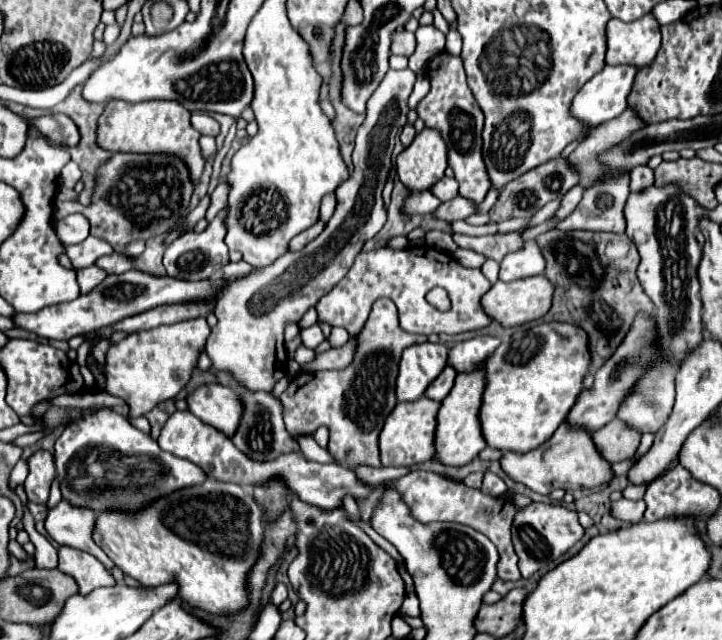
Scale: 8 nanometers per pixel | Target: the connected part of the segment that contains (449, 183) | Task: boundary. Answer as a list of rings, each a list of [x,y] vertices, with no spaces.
[[[443,177],[439,183],[435,183],[435,189],[431,189],[431,193],[441,201],[451,201],[459,193],[457,189],[459,189],[459,183],[453,177]]]

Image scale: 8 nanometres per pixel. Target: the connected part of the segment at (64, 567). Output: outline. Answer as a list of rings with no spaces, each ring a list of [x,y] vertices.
[[[67,545],[59,547],[59,571],[71,575],[77,581],[81,595],[91,593],[97,587],[115,585],[115,579],[103,567],[103,563],[99,563],[89,553],[67,547]]]

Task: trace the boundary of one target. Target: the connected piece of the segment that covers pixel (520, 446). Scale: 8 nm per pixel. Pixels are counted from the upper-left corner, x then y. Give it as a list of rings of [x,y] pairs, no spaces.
[[[547,321],[531,325],[527,329],[519,327],[507,341],[501,343],[501,347],[485,363],[487,387],[483,393],[479,417],[487,445],[493,449],[501,451],[509,449],[517,453],[527,453],[543,445],[553,435],[553,431],[565,421],[567,413],[575,405],[583,389],[583,379],[589,373],[589,365],[591,365],[589,335],[581,327],[567,321]]]

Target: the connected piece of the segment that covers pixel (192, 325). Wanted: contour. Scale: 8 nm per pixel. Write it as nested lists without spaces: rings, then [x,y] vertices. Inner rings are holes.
[[[195,317],[189,321],[127,335],[119,343],[111,345],[105,355],[103,369],[107,379],[107,393],[125,399],[131,407],[129,415],[145,415],[163,401],[175,399],[191,379],[209,333],[211,329],[205,317]]]

